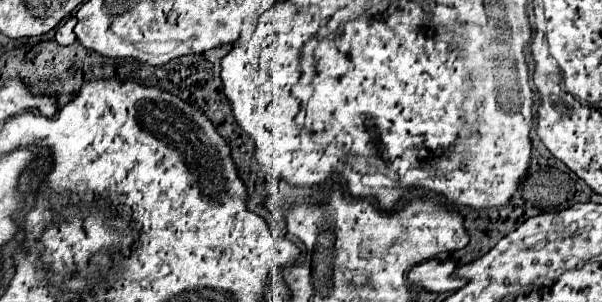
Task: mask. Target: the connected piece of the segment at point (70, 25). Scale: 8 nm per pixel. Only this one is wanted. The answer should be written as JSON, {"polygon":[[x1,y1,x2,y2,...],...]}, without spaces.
{"polygon":[[69,16,69,18,59,26,59,30,57,30,57,34,55,34,55,40,57,40,61,46,73,44,73,42,77,40,77,36,75,36,75,32,73,32,75,24,77,24,77,18,75,18,75,16]]}

